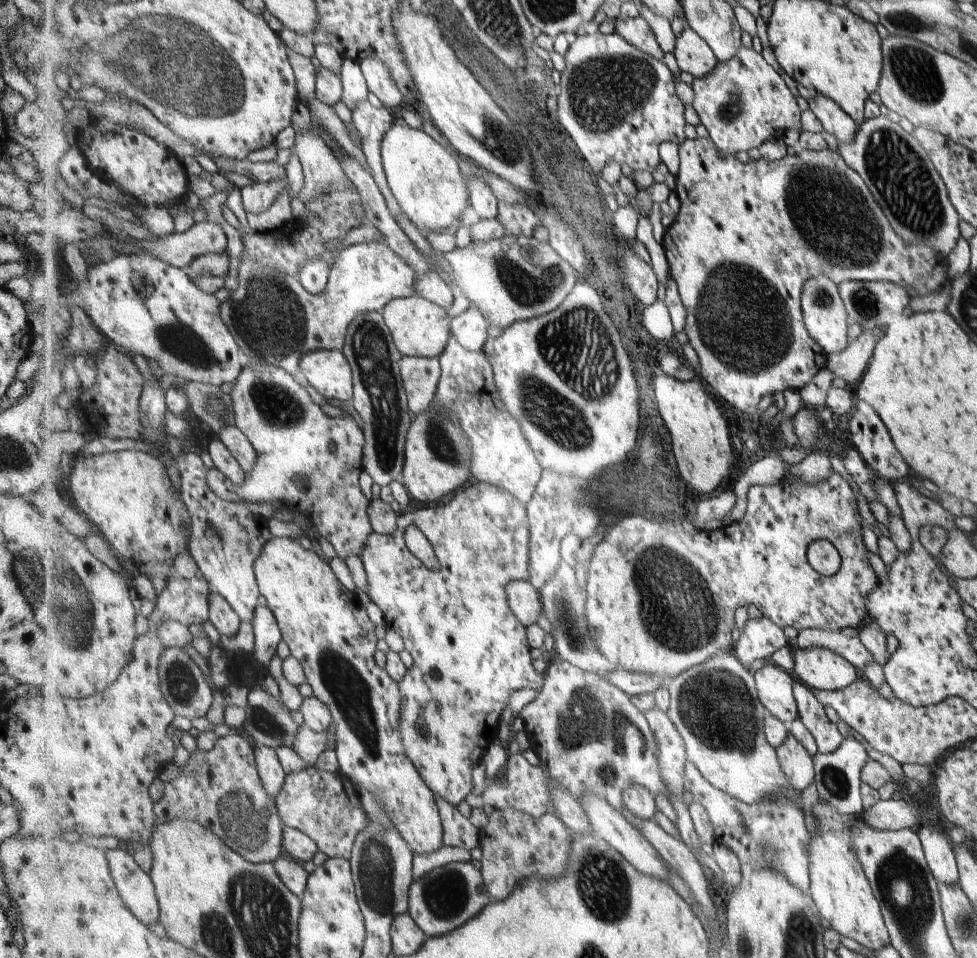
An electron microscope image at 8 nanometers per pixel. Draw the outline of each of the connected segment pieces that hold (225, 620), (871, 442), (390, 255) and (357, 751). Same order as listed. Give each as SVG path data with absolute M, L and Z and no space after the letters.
M210 590L210 622L220 635L231 637L237 634L242 621L239 613L220 592Z
M859 400L856 404L850 420L850 433L852 446L858 449L868 466L878 477L887 478L887 480L899 480L910 476L907 464L890 439L887 425L868 402Z
M363 241L345 248L331 270L330 281L325 292L320 295L311 294L299 282L298 277L287 276L278 269L271 268L270 265L264 265L262 261L251 260L246 256L246 246L237 268L237 275L238 287L231 292L231 298L227 302L222 302L222 317L238 340L246 363L252 365L269 359L268 363L284 368L295 378L302 377L300 362L305 353L319 349L340 351L344 349L346 332L356 316L371 311L383 312L393 299L420 295L415 292L415 284L420 282L416 268L392 249L389 243L379 241L368 243Z
M270 536L264 544L263 550L260 552L254 567L262 595L266 598L268 607L275 613L284 636L284 642L289 646L292 656L303 664L308 683L314 688L314 695L319 697L331 709L336 730L335 751L342 774L349 777L354 785L362 786L371 794L375 794L375 796L379 795L384 800L386 810L389 812L391 818L393 818L392 822L394 826L400 830L415 853L425 854L425 852L427 852L427 854L429 854L429 852L439 850L441 846L445 845L445 840L444 826L438 807L438 800L436 799L435 793L427 786L426 781L423 780L423 777L419 774L419 771L407 756L402 739L402 732L400 731L400 718L402 715L402 694L400 693L400 686L398 685L398 681L390 675L390 672L387 672L386 667L381 668L381 666L375 662L375 652L377 652L377 642L379 642L379 639L377 639L377 632L375 632L376 624L371 620L367 609L357 600L357 596L355 596L353 591L349 590L349 588L345 588L345 586L339 582L339 578L335 576L335 572L333 572L333 568L329 566L329 563L325 562L317 552L314 552L308 544L302 540L290 537Z

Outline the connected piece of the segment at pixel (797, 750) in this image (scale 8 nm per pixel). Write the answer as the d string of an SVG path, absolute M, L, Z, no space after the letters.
M790 732L787 740L776 749L782 769L797 791L805 790L812 782L815 784L814 757L793 733Z

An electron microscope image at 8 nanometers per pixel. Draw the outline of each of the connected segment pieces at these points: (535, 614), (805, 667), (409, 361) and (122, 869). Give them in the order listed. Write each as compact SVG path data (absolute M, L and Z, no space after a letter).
M515 579L506 588L508 594L508 605L515 616L530 627L537 622L537 618L543 613L543 603L540 592L529 582L529 580Z
M796 647L794 661L795 678L811 688L840 691L859 678L855 665L830 648Z
M404 355L400 362L401 376L408 394L408 403L414 416L432 408L438 394L438 386L442 379L442 362L440 358L408 357Z
M124 844L106 851L106 855L115 884L127 908L147 926L152 927L160 922L160 904L150 873L135 862L132 851Z

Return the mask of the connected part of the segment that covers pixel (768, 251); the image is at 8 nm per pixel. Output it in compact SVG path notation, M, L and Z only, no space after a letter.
M712 138L687 139L680 144L680 173L676 178L676 188L681 201L681 210L676 221L665 228L662 245L666 248L666 255L670 264L670 272L678 284L678 291L688 312L684 332L689 343L695 350L700 363L700 375L712 388L720 393L723 399L742 412L752 415L759 413L759 404L763 396L774 395L787 389L800 390L805 388L824 368L828 368L828 353L811 336L806 327L802 309L802 292L804 284L816 275L832 276L841 284L843 281L889 281L900 285L904 289L913 288L918 295L928 295L941 290L950 282L947 274L946 257L925 243L905 242L892 228L871 194L866 180L843 158L838 151L828 147L822 151L812 151L802 148L795 155L787 155L783 160L772 161L766 158L749 160L747 163L737 160L735 155L719 156L719 150Z

